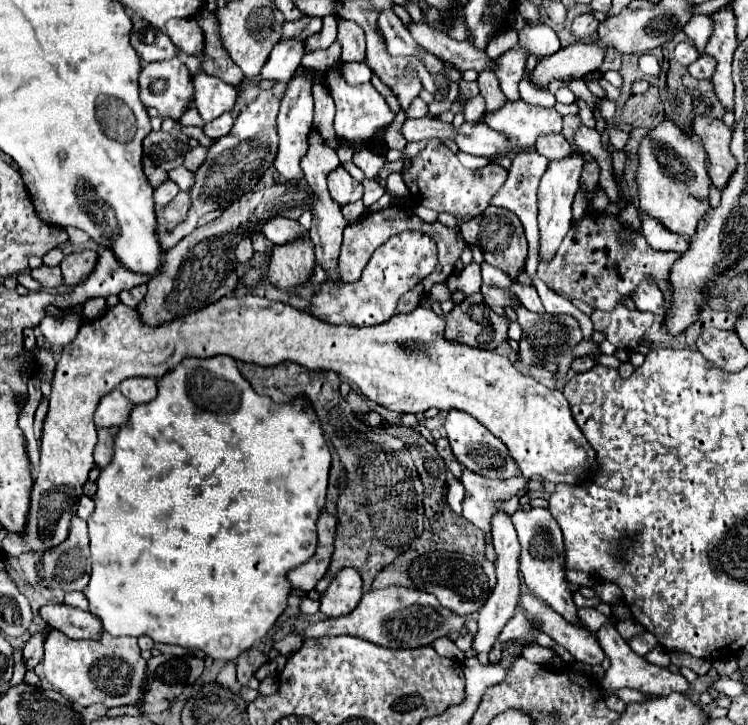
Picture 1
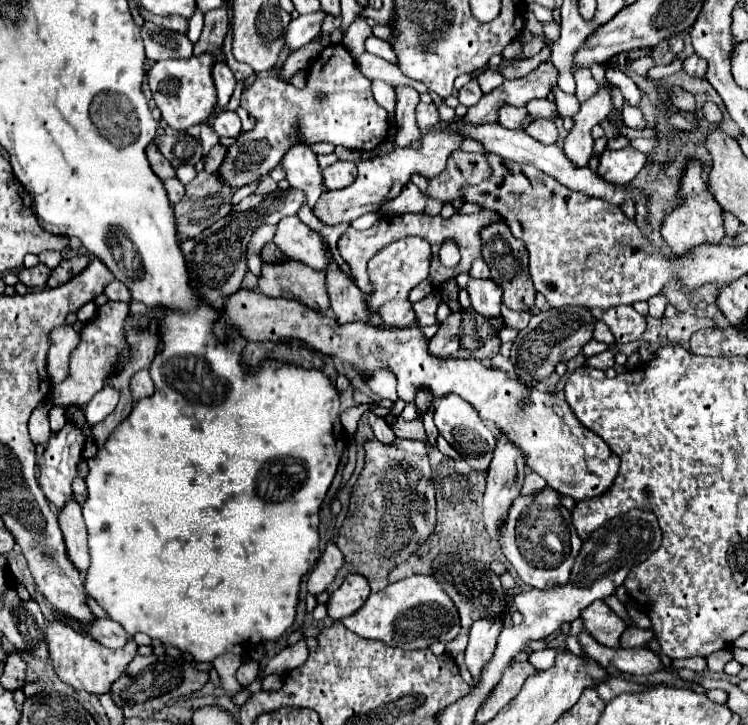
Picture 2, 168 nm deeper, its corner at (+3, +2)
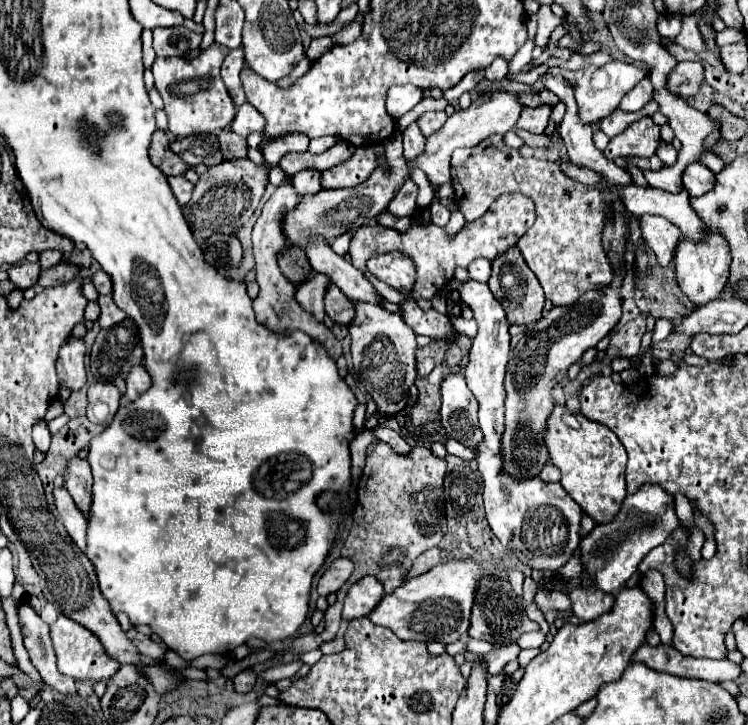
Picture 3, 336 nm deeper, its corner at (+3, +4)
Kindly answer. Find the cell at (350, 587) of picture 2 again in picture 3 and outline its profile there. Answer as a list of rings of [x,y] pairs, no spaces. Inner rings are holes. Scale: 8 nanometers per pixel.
[[[366,576],[348,590],[348,596],[344,600],[342,618],[354,620],[354,618],[368,616],[382,598],[384,598],[384,586],[378,582],[378,578]]]

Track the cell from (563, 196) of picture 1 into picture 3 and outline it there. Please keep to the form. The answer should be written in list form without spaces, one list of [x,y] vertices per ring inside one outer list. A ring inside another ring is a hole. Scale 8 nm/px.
[[[610,62],[610,64],[600,66],[600,68],[590,64],[590,66],[584,66],[582,70],[568,72],[566,80],[574,86],[576,102],[578,102],[578,110],[580,110],[580,118],[586,124],[594,124],[596,120],[610,116],[618,108],[618,104],[624,98],[624,94],[630,92],[636,84],[640,84],[648,76],[650,76],[648,68],[640,68],[640,66],[634,66],[630,62]]]

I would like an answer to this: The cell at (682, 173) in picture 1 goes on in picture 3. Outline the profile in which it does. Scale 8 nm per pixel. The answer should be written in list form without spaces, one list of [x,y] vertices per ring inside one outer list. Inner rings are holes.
[[[710,232],[710,242],[706,242],[706,246],[694,246],[694,242],[686,242],[686,238],[682,238],[674,260],[678,286],[694,306],[704,306],[712,300],[718,300],[730,276],[730,262],[730,248],[718,232]]]

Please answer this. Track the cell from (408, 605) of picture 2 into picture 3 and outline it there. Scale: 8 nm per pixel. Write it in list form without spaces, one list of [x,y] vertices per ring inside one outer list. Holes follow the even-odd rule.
[[[450,560],[438,564],[430,572],[406,580],[394,594],[386,594],[368,618],[374,624],[390,628],[402,640],[442,642],[450,644],[466,638],[470,626],[470,612],[478,582],[482,578],[506,578],[506,566],[502,562],[474,562],[474,560]]]

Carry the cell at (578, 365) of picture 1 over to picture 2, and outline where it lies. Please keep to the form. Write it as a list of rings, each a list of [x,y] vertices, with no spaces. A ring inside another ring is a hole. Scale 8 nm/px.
[[[606,350],[606,352],[600,352],[596,356],[590,356],[590,358],[586,358],[586,364],[590,368],[600,368],[600,370],[612,368],[614,366],[614,350]]]

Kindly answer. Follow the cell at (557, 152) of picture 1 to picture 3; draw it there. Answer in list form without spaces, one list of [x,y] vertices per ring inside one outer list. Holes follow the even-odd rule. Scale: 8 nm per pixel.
[[[538,106],[538,108],[524,108],[516,126],[518,130],[526,130],[532,134],[544,134],[548,126],[552,106]]]

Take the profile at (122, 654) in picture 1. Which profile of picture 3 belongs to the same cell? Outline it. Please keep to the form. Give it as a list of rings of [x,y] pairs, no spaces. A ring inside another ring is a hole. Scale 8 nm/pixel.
[[[60,614],[58,620],[50,626],[50,636],[52,636],[56,656],[58,656],[58,670],[66,676],[72,676],[74,680],[90,680],[90,682],[108,680],[120,668],[120,664],[114,662],[114,658],[110,658],[106,654],[100,640],[88,628],[84,628],[82,624],[70,620],[64,614]]]

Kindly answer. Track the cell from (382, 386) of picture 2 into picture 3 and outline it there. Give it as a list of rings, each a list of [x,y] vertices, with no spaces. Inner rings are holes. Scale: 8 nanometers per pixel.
[[[366,302],[356,304],[356,320],[348,326],[352,336],[352,360],[354,372],[362,380],[366,392],[376,400],[380,414],[394,416],[408,404],[408,390],[416,380],[416,334],[402,320],[380,306]]]

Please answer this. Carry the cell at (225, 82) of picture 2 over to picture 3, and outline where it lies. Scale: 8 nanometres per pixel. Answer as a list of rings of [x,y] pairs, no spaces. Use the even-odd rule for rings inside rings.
[[[244,48],[230,50],[230,54],[226,56],[226,60],[222,64],[222,78],[224,78],[224,84],[230,90],[230,96],[234,98],[234,104],[238,108],[246,102],[244,88],[240,82],[240,70],[242,68],[244,68]]]

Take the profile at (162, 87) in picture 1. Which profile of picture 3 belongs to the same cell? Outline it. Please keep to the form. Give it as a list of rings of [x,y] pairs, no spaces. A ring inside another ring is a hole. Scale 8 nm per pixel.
[[[214,42],[210,48],[202,50],[202,54],[198,58],[194,58],[190,62],[186,62],[184,58],[156,58],[154,60],[152,72],[156,78],[156,88],[164,98],[164,110],[168,114],[168,130],[176,138],[186,138],[192,134],[216,134],[232,124],[232,120],[236,116],[236,108],[234,108],[234,102],[232,102],[232,98],[222,82],[222,76],[220,76],[220,66],[222,66],[226,54],[228,54],[228,48],[218,46]]]

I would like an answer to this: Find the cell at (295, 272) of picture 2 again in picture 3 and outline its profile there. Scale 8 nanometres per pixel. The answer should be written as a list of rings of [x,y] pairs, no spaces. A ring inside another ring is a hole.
[[[330,284],[330,290],[326,292],[326,314],[342,326],[348,326],[354,320],[354,302],[350,302],[342,290],[338,290],[338,286]]]

